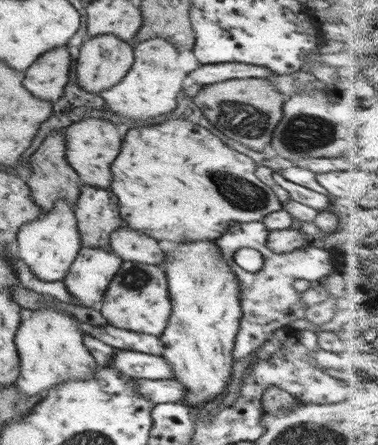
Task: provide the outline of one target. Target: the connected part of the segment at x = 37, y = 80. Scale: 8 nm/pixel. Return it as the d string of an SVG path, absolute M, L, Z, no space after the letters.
M67 45L50 49L26 69L22 85L38 99L56 101L64 93L69 69L70 53Z

